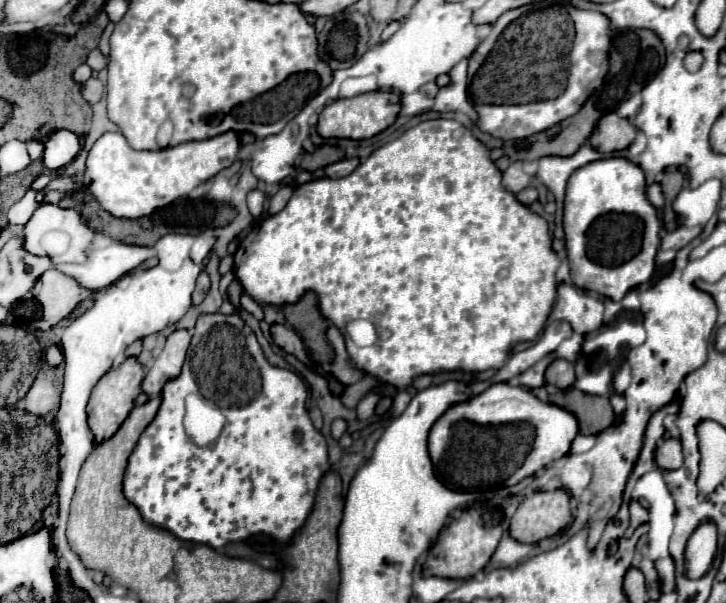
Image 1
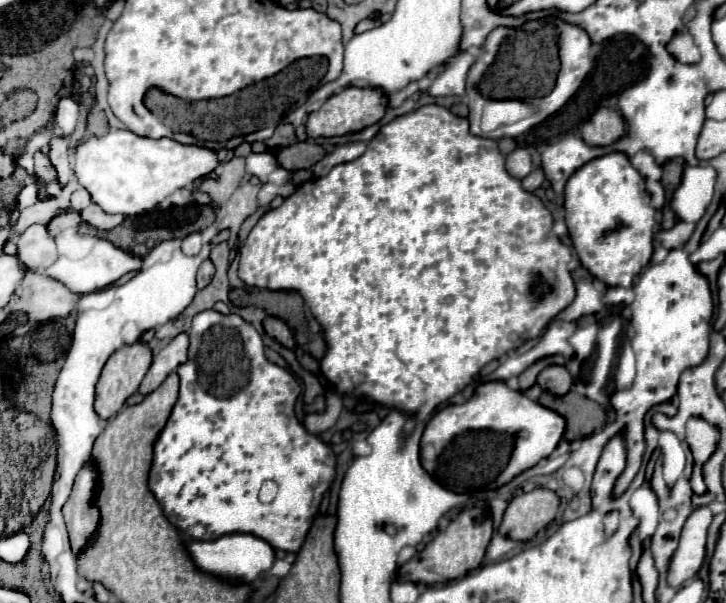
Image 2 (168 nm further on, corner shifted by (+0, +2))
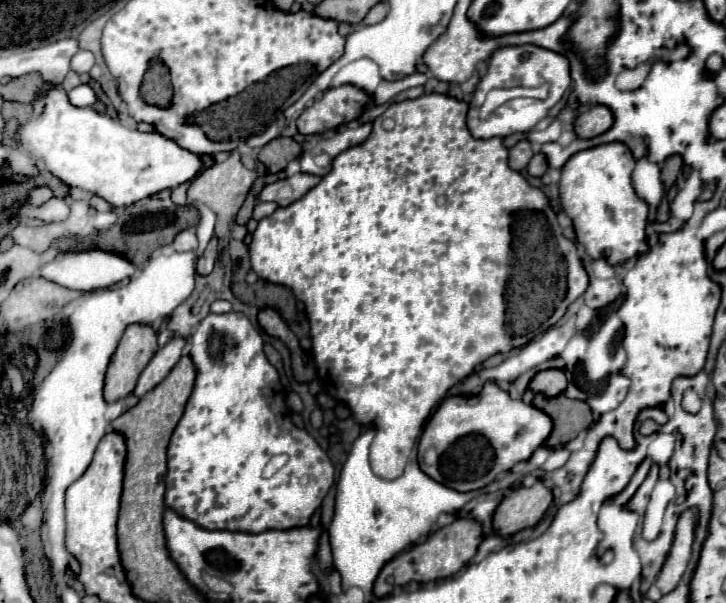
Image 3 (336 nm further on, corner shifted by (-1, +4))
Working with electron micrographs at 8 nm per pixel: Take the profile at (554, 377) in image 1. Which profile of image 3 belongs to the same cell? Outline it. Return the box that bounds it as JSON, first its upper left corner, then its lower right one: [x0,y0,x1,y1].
[528,369,566,397]

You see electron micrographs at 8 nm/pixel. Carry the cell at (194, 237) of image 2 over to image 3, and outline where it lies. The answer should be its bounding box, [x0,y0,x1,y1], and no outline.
[172,227,198,251]

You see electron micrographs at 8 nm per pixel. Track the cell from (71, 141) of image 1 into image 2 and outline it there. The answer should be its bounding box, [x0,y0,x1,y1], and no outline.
[55,97,79,135]

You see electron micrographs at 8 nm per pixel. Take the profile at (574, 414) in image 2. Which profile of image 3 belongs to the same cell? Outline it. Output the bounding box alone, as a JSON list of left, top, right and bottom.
[532,395,592,447]

